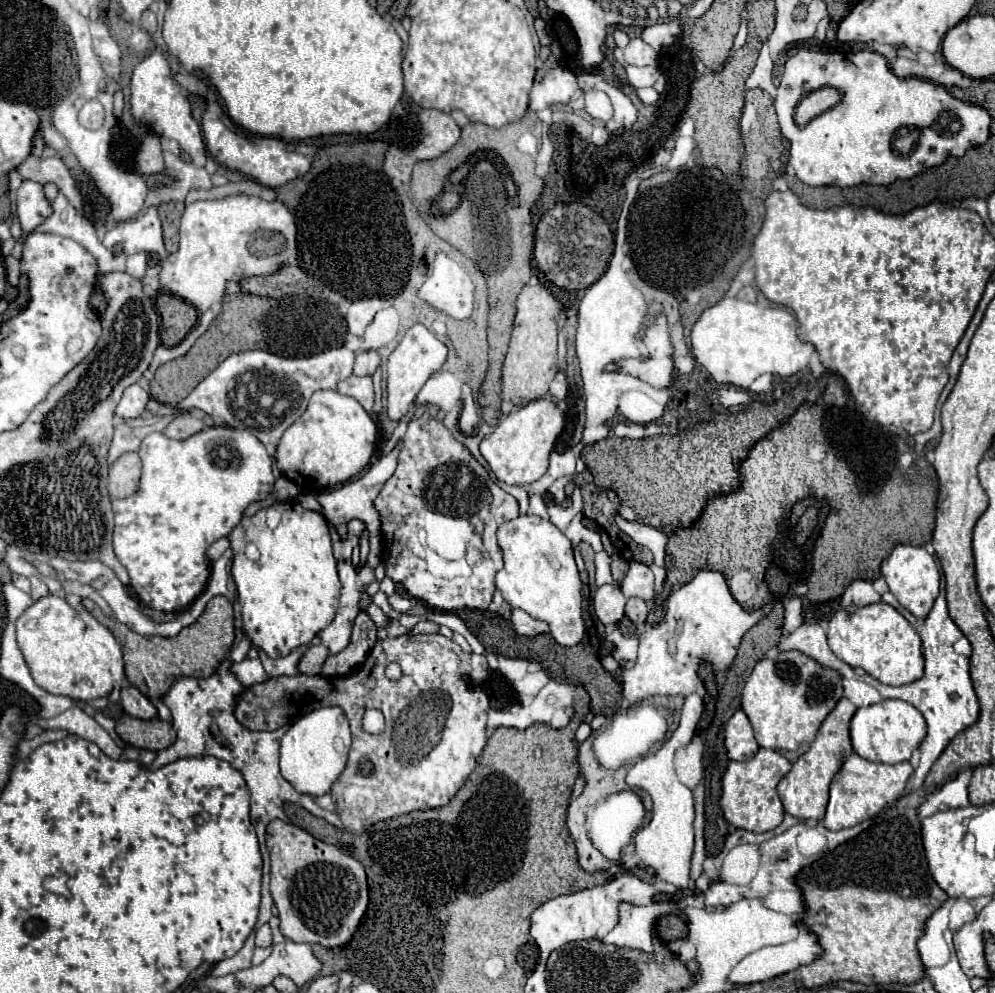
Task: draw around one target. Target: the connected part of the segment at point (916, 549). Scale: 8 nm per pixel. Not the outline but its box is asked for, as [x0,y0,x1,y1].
[882,543,940,618]

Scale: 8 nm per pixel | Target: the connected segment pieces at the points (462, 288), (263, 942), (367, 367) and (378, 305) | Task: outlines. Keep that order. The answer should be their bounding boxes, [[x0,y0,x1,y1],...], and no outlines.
[[420,254,474,320],[256,924,272,946],[354,350,380,376],[346,298,384,336]]

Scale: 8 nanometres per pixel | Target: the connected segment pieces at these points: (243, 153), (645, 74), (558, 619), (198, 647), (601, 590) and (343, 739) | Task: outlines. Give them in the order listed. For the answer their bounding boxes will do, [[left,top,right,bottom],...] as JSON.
[[202,88,310,188],[626,66,660,88],[496,514,584,646],[84,596,234,698],[594,584,626,624],[280,706,352,796]]

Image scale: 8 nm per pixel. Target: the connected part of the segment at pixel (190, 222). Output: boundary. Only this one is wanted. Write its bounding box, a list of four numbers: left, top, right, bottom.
[160,196,296,312]

